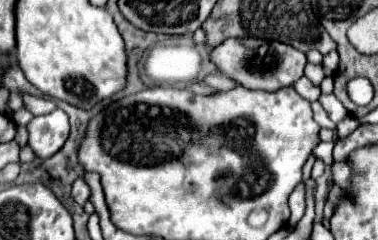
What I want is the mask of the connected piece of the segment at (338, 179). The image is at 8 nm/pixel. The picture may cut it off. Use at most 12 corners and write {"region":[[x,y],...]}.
{"region":[[334,163],[334,183],[348,191],[352,175],[348,163]]}

